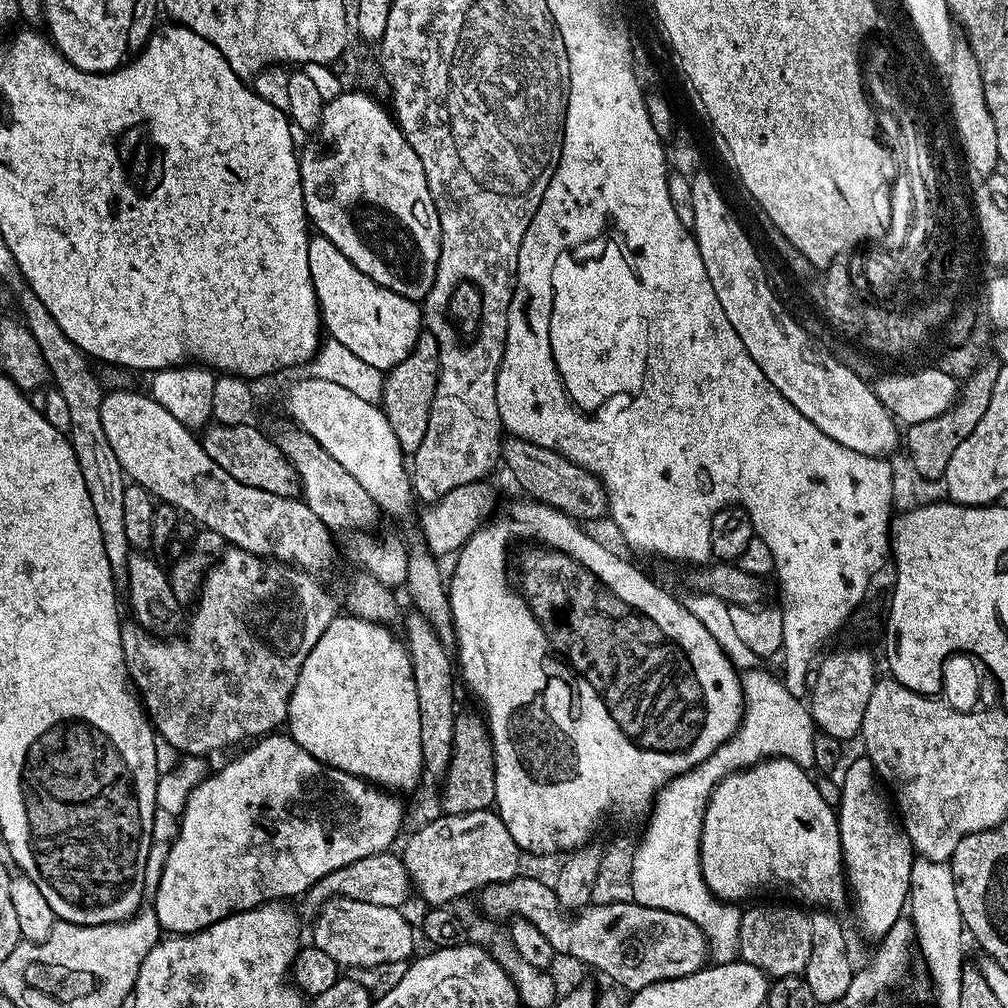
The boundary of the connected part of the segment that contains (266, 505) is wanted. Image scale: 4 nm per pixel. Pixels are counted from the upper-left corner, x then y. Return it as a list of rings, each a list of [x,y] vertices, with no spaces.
[[[108,392],[100,406],[102,414],[102,430],[106,430],[106,442],[110,442],[110,450],[118,457],[125,477],[131,483],[140,484],[157,501],[172,504],[178,513],[191,518],[197,525],[205,524],[207,531],[213,536],[221,536],[233,548],[241,548],[261,558],[275,557],[279,563],[295,566],[305,572],[320,574],[323,568],[332,564],[336,556],[336,544],[333,533],[306,506],[303,499],[295,495],[279,496],[269,494],[266,490],[258,490],[254,486],[242,486],[232,478],[226,470],[214,462],[203,449],[197,433],[186,427],[170,410],[158,406],[151,395],[140,392]]]

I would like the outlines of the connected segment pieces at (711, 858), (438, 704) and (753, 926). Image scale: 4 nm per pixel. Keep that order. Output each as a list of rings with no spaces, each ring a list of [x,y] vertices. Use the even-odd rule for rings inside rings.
[[[761,760],[755,764],[753,768],[744,768],[741,772],[733,772],[732,775],[726,777],[716,789],[712,791],[710,802],[706,806],[706,814],[704,815],[704,829],[700,835],[700,865],[702,866],[702,874],[708,889],[714,893],[720,900],[725,902],[741,902],[748,896],[748,892],[780,892],[784,891],[789,896],[789,901],[799,902],[801,905],[816,904],[821,909],[840,910],[850,896],[849,889],[846,887],[846,873],[844,871],[844,855],[842,854],[842,846],[840,845],[840,831],[838,830],[838,812],[837,809],[831,808],[823,800],[816,789],[816,780],[808,777],[809,773],[805,769],[800,768],[794,762],[789,760]]]
[[[412,614],[405,622],[408,631],[406,647],[412,663],[412,677],[418,694],[418,714],[422,726],[422,758],[424,759],[423,775],[443,777],[448,771],[454,742],[454,722],[458,715],[456,696],[452,693],[452,676],[454,680],[454,662],[446,649],[445,641],[432,628],[432,623],[424,616]],[[449,656],[449,658],[448,658]]]
[[[788,907],[792,908],[752,908],[740,918],[739,959],[758,966],[769,978],[801,975],[810,960],[811,915],[799,907]]]

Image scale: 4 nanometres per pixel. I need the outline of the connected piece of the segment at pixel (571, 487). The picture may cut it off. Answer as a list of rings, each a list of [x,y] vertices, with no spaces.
[[[509,435],[500,445],[500,455],[503,467],[508,467],[509,474],[527,497],[558,509],[581,524],[591,524],[609,513],[608,492],[599,477],[570,462],[562,454],[532,444],[521,436]]]

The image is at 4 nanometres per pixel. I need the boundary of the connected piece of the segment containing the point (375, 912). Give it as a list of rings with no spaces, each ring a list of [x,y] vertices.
[[[334,896],[319,905],[317,912],[320,913],[312,928],[311,943],[326,950],[338,965],[369,968],[380,966],[382,962],[405,962],[417,951],[412,928],[400,908],[374,906],[370,902]]]

